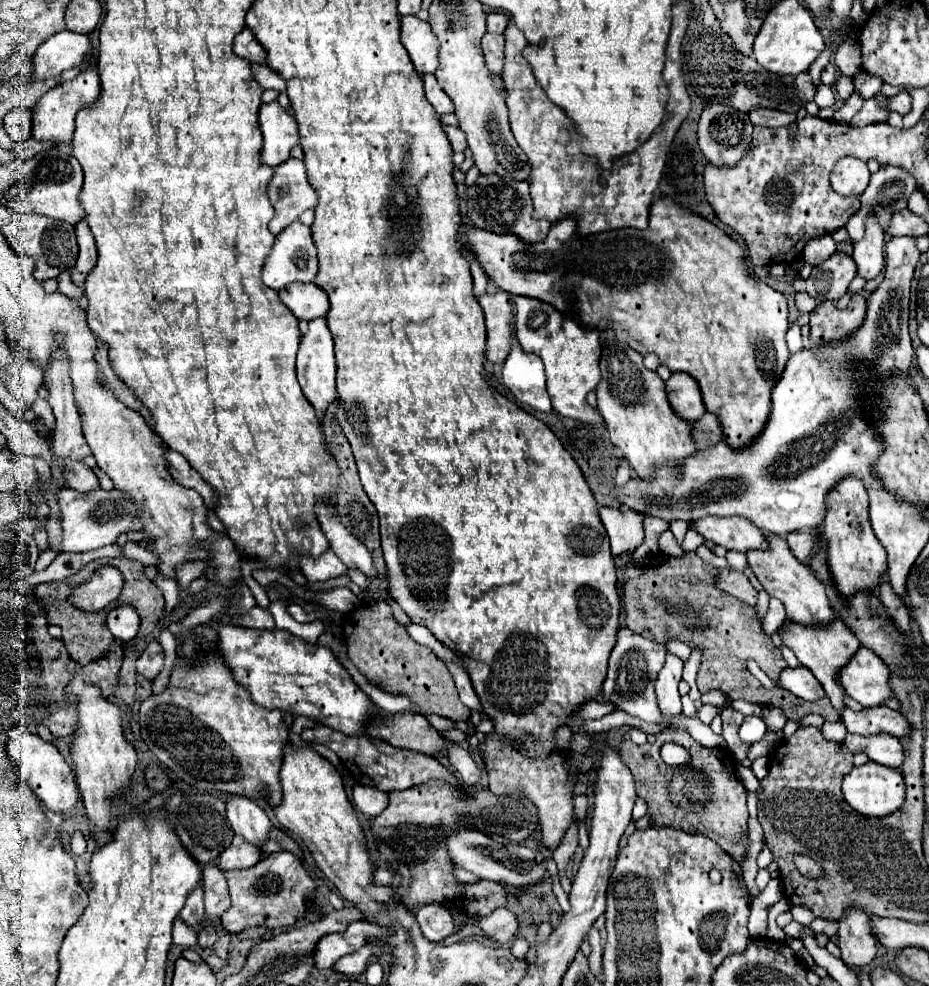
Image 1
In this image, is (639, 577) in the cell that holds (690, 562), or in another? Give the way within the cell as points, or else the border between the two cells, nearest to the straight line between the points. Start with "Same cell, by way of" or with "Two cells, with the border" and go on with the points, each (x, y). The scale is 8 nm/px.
Same cell, by way of (666, 571)

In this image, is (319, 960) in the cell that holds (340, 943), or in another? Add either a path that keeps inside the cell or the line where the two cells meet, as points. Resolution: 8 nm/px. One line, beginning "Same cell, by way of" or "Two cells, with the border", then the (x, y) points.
Same cell, by way of (335, 953)

